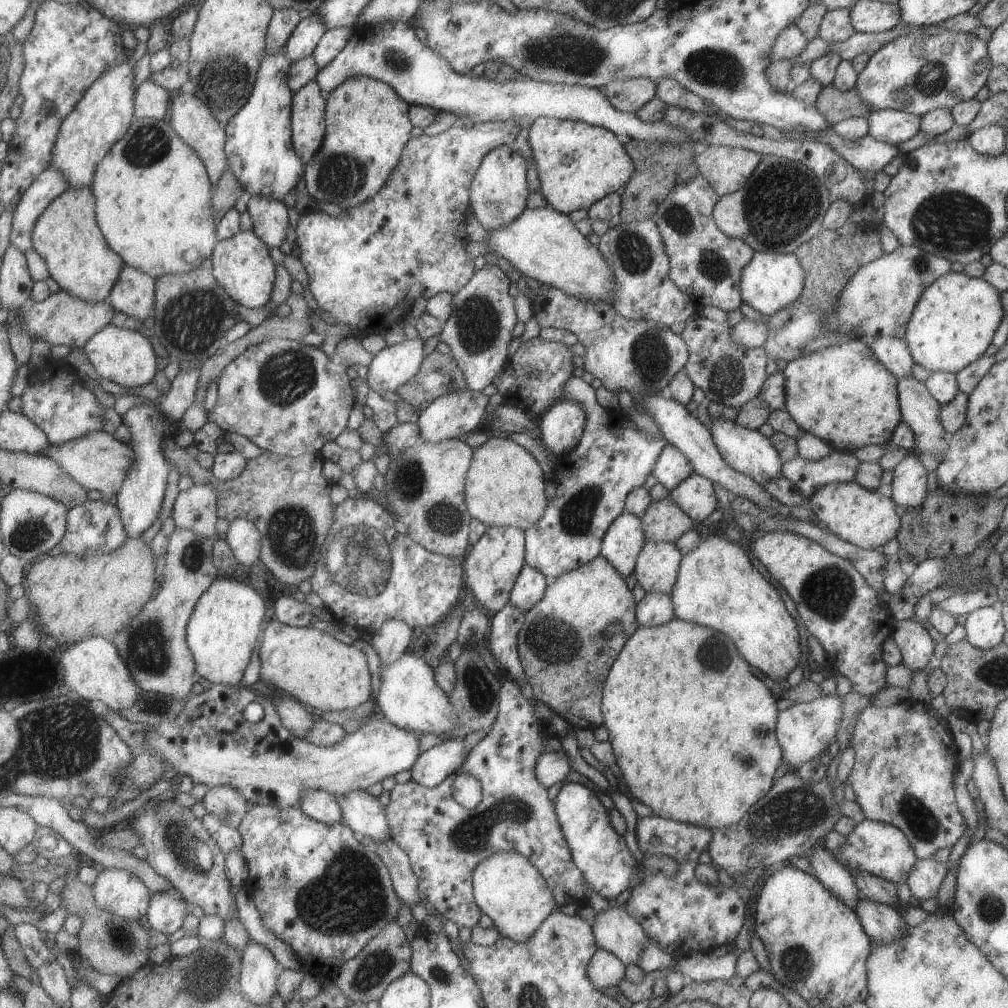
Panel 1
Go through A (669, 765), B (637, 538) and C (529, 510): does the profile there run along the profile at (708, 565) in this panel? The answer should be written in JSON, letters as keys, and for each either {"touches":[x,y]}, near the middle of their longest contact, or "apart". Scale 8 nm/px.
{"A":{"touches":[716,631]},"B":"apart","C":"apart"}

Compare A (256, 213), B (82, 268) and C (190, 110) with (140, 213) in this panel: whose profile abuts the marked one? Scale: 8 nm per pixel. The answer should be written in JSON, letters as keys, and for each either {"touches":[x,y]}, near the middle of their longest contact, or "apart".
{"A":"apart","B":{"touches":[101,229]},"C":{"touches":[191,148]}}

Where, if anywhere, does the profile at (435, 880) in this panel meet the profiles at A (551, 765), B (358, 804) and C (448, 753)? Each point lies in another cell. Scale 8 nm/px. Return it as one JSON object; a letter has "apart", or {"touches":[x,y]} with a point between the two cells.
{"A":{"touches":[535,773]},"B":{"touches":[387,822]},"C":{"touches":[441,780]}}

